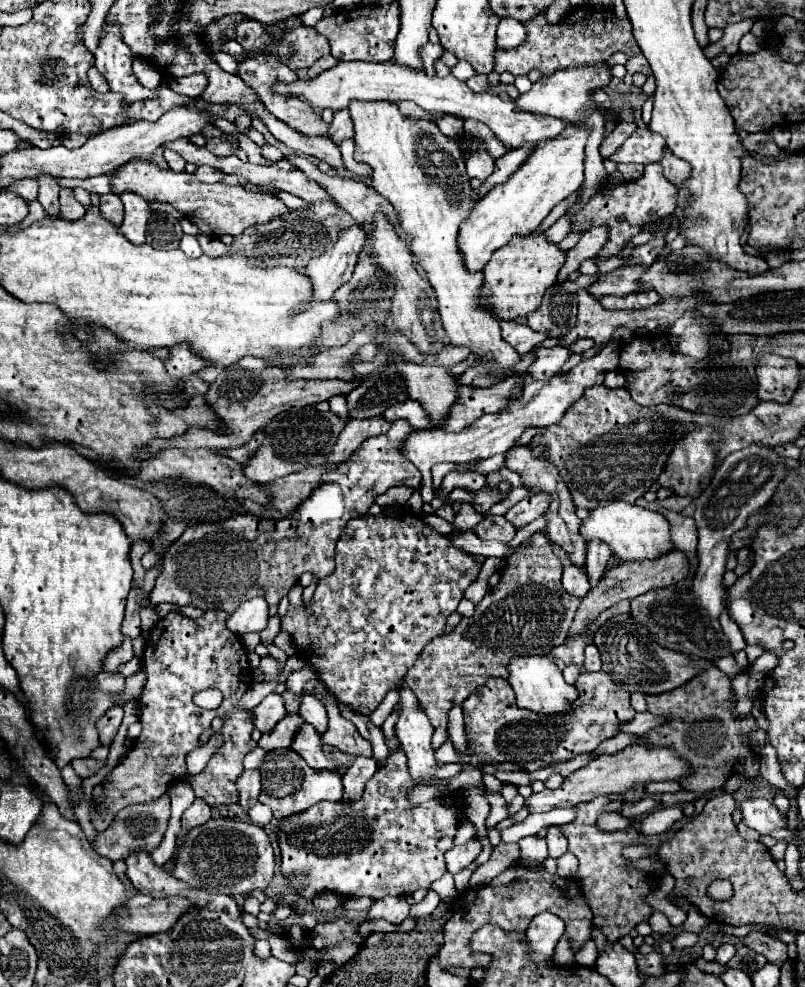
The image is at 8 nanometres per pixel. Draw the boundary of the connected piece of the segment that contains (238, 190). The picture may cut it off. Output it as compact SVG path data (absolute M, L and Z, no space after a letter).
M135 159L131 163L125 163L119 173L113 177L113 193L125 193L133 191L139 193L147 201L159 201L159 203L171 203L183 217L193 221L201 233L205 233L211 239L219 239L219 235L239 235L243 229L271 221L271 217L277 217L279 213L287 213L283 201L269 193L249 193L243 187L235 185L223 185L223 183L201 183L195 181L191 175L183 173L171 173L169 169L159 169L149 165L143 159Z

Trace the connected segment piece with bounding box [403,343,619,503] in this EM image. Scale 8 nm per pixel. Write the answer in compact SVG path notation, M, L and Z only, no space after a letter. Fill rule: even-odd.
M609 343L597 355L579 361L565 375L555 375L545 381L527 383L523 387L521 397L515 397L515 401L511 401L511 409L507 409L507 413L483 415L473 425L465 427L459 433L449 433L443 429L437 429L433 433L413 433L405 441L403 447L405 447L407 459L413 461L413 465L417 465L417 469L421 471L422 486L419 491L423 502L430 503L435 496L432 488L431 465L441 463L441 461L465 463L465 461L471 461L477 457L487 459L491 455L505 453L527 427L547 427L547 425L561 421L565 411L583 395L585 389L589 389L593 385L603 385L605 371L617 371L617 369L619 369L619 345Z

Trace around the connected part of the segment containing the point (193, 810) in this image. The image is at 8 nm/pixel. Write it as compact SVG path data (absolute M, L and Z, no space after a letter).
M195 799L193 805L183 813L179 837L183 837L183 833L187 833L187 829L191 829L195 825L203 825L203 821L209 821L209 819L211 819L211 807L203 799Z

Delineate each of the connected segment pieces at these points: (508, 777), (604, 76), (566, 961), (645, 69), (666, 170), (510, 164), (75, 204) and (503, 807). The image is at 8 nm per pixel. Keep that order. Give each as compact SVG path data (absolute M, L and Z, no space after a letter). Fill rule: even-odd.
M499 771L497 775L495 775L499 781L503 781L503 783L515 783L517 787L519 785L531 785L531 777L529 777L529 773L525 773L525 771Z
M595 63L583 69L559 69L559 73L541 77L537 83L533 83L533 87L527 93L521 93L515 99L515 105L519 111L541 113L541 115L551 115L551 117L571 115L569 121L575 121L575 117L579 117L579 109L583 109L583 101L591 101L589 91L595 87L607 85L609 79L611 79L611 71L605 63Z
M567 935L559 939L559 945L553 955L555 965L571 965L575 961L575 953L571 953L571 947L567 947Z
M641 55L641 57L629 57L627 59L627 63L625 63L625 67L627 67L627 73L645 73L645 75L649 75L649 63L647 63L647 59Z
M669 149L663 151L663 157L657 163L663 167L663 175L679 187L679 197L683 197L683 177L687 177L691 167L687 167L687 163L683 159L675 157Z
M527 145L527 149L513 149L507 155L503 155L497 163L495 163L495 173L483 181L483 187L477 189L477 197L483 197L487 193L487 189L491 189L491 185L497 185L499 181L505 181L509 177L509 173L513 173L525 159L527 153L531 153L531 149L535 149L535 145Z
M61 189L61 193L59 193L59 205L61 205L59 219L79 221L85 215L85 207L73 197L71 189Z
M487 793L487 799L489 799L489 803L491 803L491 813L489 813L489 817L487 817L487 827L493 827L493 825L497 825L499 821L507 819L507 817L509 817L509 811L507 811L507 803L505 803L505 799L503 799L501 795L497 795L497 793Z

